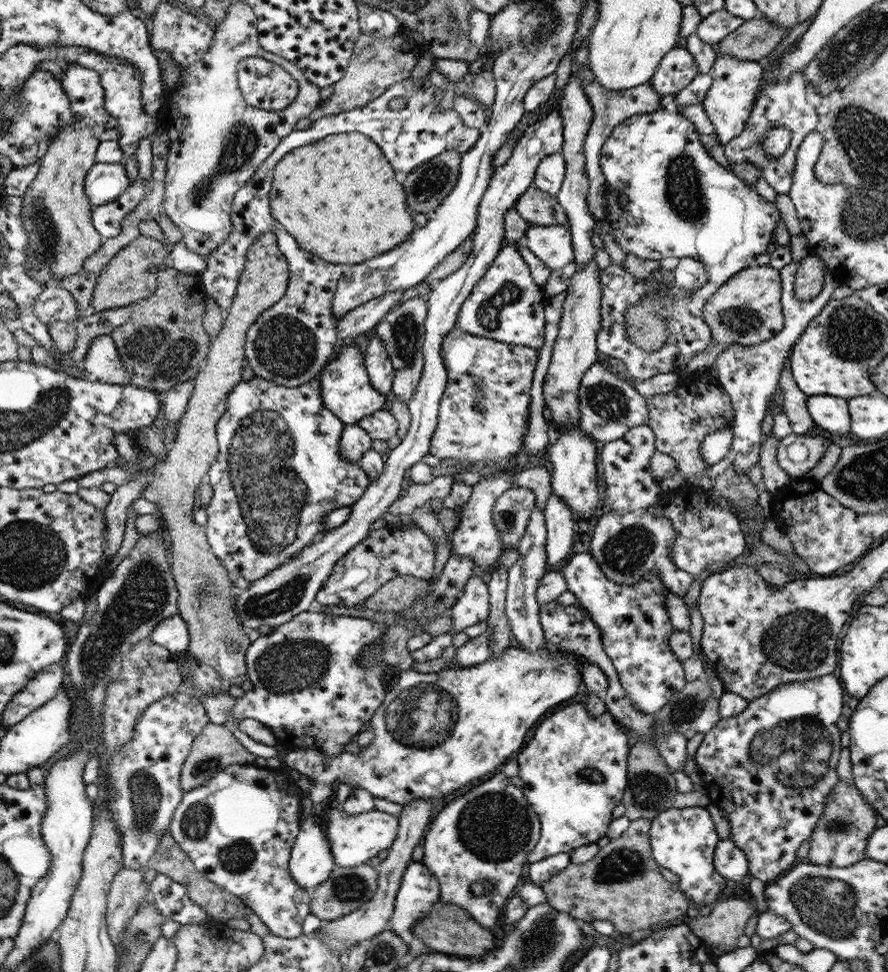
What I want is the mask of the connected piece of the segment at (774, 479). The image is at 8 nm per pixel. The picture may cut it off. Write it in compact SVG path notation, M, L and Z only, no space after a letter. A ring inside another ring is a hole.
M769 436L761 444L759 466L762 469L763 485L773 494L776 494L790 481L789 474L781 467L777 459L777 446L780 440Z

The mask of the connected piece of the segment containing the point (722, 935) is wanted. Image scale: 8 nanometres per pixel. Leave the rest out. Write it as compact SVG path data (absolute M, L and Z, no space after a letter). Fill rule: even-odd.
M726 898L713 906L709 916L698 914L687 925L702 941L731 952L738 948L738 938L745 934L745 926L754 911L752 903L742 898Z

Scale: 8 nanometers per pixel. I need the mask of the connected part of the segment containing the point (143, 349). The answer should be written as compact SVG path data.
M172 267L158 272L158 288L151 295L132 306L130 319L122 326L115 328L111 336L116 341L116 347L126 371L130 372L130 385L164 393L182 382L196 378L210 353L212 340L204 327L209 295L206 294L200 276L188 275Z

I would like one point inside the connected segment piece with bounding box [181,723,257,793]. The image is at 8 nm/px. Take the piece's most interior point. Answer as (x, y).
(216, 749)

